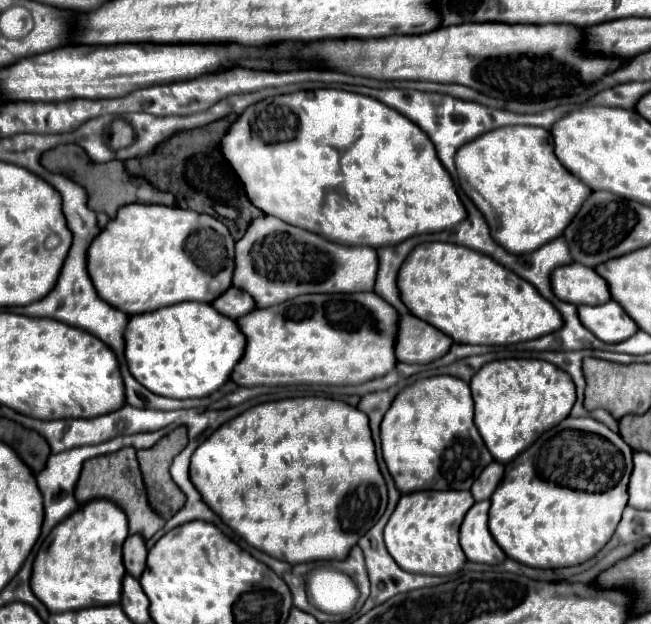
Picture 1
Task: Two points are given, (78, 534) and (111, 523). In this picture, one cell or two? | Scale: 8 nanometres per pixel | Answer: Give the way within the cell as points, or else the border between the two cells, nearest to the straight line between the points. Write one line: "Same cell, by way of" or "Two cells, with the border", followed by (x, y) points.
Same cell, by way of (95, 534)

